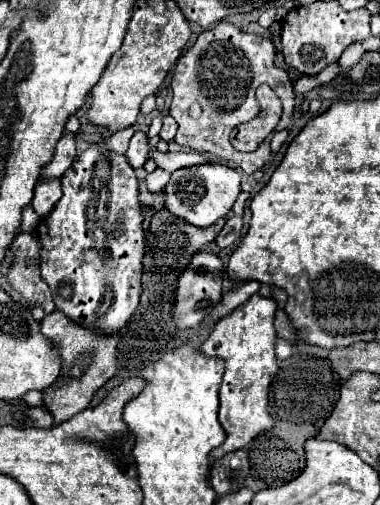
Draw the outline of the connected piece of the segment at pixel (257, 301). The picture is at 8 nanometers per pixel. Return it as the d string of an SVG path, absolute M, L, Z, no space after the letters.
M253 294L245 304L221 318L209 338L201 344L201 352L205 356L219 356L225 360L225 376L219 390L219 422L227 438L217 448L217 458L221 458L225 452L247 446L259 432L273 428L273 418L267 412L267 394L273 378L279 372L275 358L275 312L277 302L273 298Z

